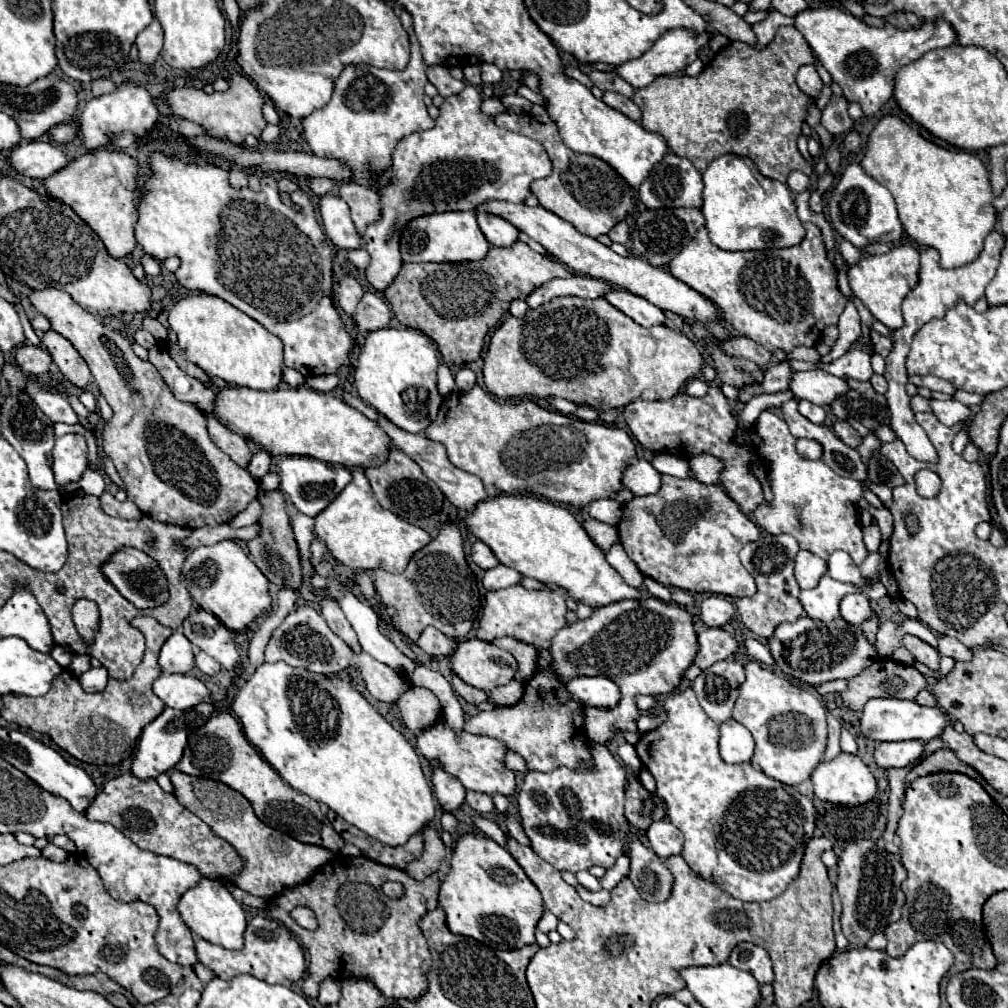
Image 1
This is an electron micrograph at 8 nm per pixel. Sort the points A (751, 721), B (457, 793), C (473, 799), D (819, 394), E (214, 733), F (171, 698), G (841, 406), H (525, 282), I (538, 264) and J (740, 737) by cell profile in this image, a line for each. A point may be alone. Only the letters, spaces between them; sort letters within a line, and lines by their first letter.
A
B
C
D
E
F
G
H I
J

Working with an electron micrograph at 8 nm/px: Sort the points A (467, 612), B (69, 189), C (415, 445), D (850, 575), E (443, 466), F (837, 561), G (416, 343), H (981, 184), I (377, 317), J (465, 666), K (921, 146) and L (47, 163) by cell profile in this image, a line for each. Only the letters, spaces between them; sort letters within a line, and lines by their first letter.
A
B
C E
D F
G
H K
I
J
L

